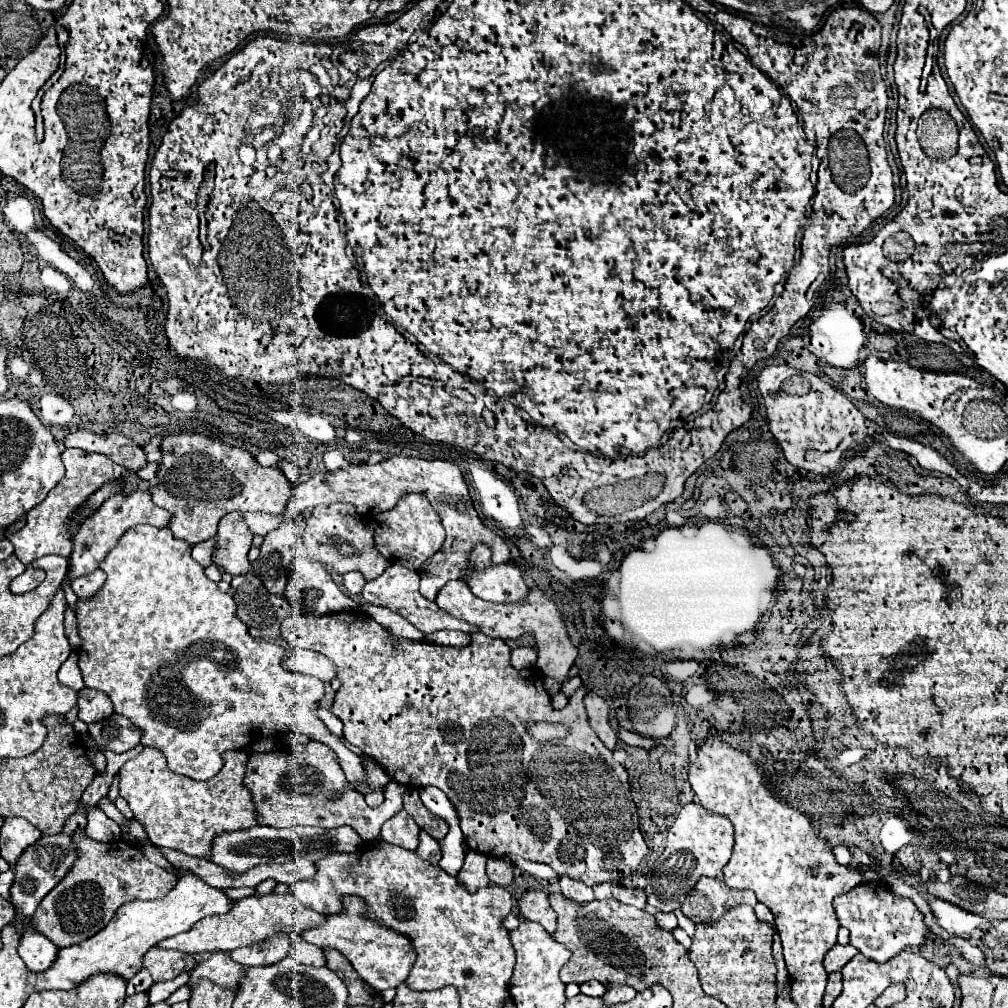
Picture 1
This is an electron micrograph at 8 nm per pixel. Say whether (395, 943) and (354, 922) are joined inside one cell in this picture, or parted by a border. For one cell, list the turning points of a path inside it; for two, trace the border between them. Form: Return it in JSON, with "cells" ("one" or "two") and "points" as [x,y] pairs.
{"cells":"one","points":[[374,930]]}

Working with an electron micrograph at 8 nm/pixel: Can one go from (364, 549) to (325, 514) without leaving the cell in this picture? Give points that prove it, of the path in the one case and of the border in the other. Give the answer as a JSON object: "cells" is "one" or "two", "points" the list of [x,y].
{"cells":"one","points":[[350,536],[341,528]]}

